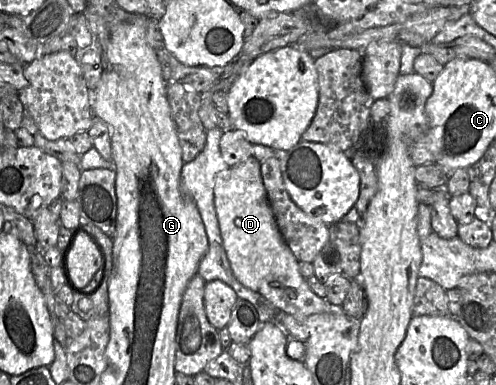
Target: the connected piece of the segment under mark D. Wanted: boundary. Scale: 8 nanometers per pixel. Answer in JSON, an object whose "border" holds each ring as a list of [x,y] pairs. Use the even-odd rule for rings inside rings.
{"border":[[[254,156],[220,171],[215,177],[214,205],[223,246],[236,279],[258,292],[276,308],[293,317],[341,310],[317,296],[299,271],[296,259],[277,226],[261,176],[261,162]]]}

